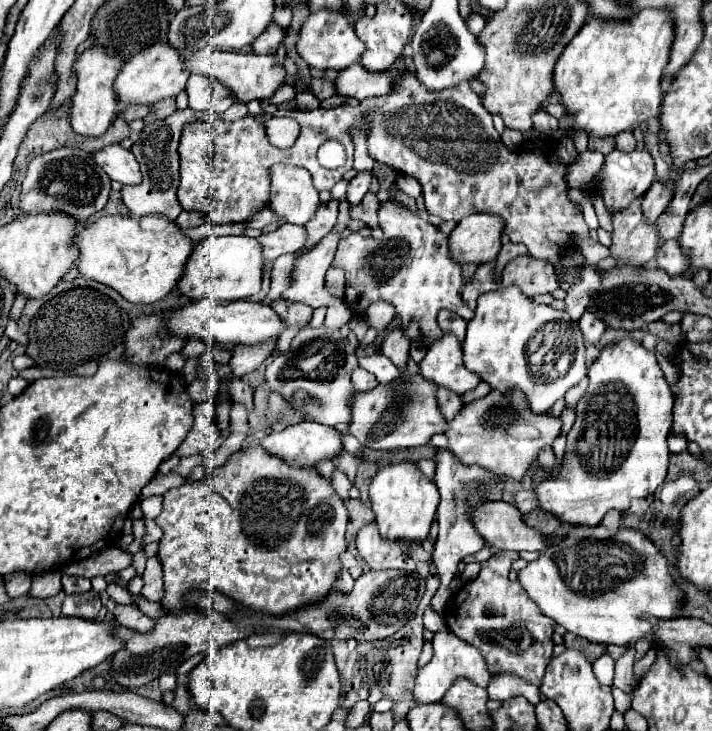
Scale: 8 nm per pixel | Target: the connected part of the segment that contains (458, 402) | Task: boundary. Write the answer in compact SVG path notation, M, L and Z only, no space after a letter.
M439 388L437 390L437 400L439 400L439 406L441 406L441 412L447 420L455 418L455 414L463 408L463 400L459 394L447 390L447 388Z

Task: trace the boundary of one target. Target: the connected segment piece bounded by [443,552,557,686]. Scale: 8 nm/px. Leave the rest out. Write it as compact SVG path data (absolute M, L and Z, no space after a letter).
M497 552L487 562L483 562L479 576L463 584L451 596L443 618L455 636L481 650L493 676L505 672L517 674L539 686L553 654L555 644L551 636L557 624L539 612L537 604L527 596L527 592L523 592L519 582L509 580L511 564L517 558L519 554L515 552Z

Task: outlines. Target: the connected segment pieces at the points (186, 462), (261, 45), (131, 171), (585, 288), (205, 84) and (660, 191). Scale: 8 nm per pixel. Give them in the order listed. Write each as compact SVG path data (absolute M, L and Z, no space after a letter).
M187 456L187 458L181 458L179 466L177 466L173 472L179 474L179 476L183 476L183 478L187 478L187 476L191 474L191 470L193 470L197 464L201 464L201 462L203 462L201 456Z
M271 24L271 26L251 44L251 50L253 50L255 54L275 54L277 48L279 48L279 44L281 44L281 40L283 40L283 30L281 30L281 26Z
M119 144L93 152L93 160L105 170L105 174L111 180L117 180L121 184L139 184L141 182L141 172L139 172L139 164L135 156L129 150L121 148Z
M587 266L581 270L581 280L577 284L573 284L565 296L567 314L571 320L581 318L585 308L591 304L591 296L599 290L601 282L603 282L603 272L599 268Z
M191 74L187 80L187 92L189 92L189 108L193 110L225 112L231 104L235 104L235 98L231 98L231 92L227 92L223 84L205 76Z
M669 166L669 178L667 182L659 182L655 180L651 184L651 188L645 192L643 198L643 214L647 216L647 220L655 222L667 208L667 204L671 202L673 194L675 194L675 186L677 186L677 178L681 176L683 170L677 170L675 166Z

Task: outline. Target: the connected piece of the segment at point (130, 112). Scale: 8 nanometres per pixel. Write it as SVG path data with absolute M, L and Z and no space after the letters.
M133 104L133 106L127 106L127 108L123 110L123 116L125 116L127 122L131 122L131 120L135 120L135 118L145 118L149 110L151 110L149 104Z

